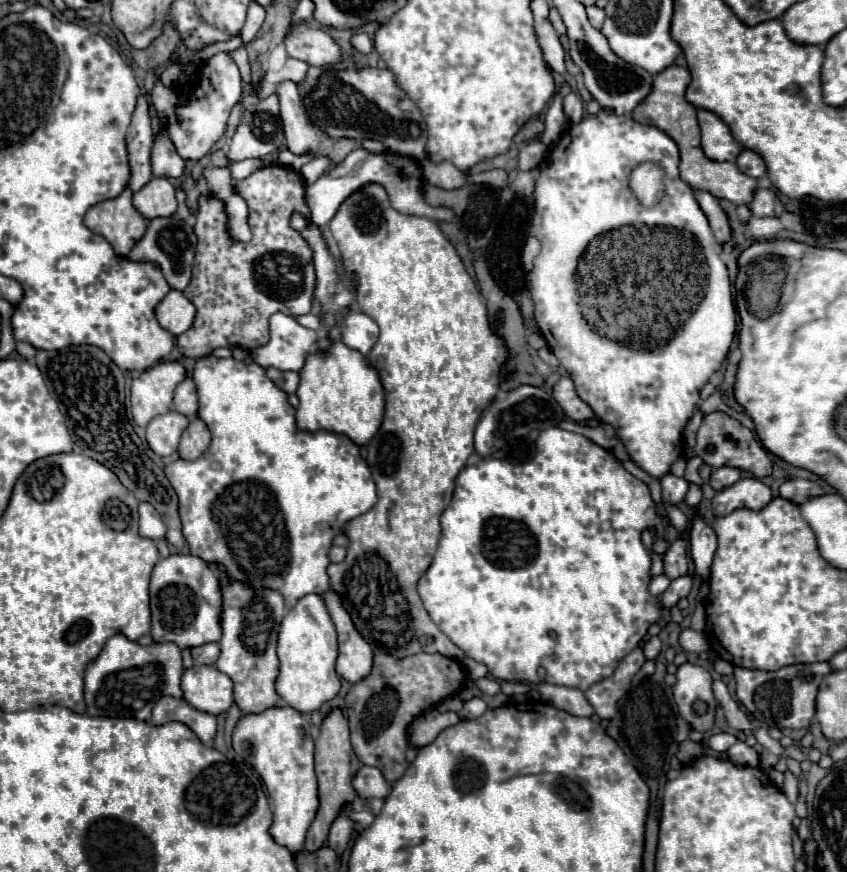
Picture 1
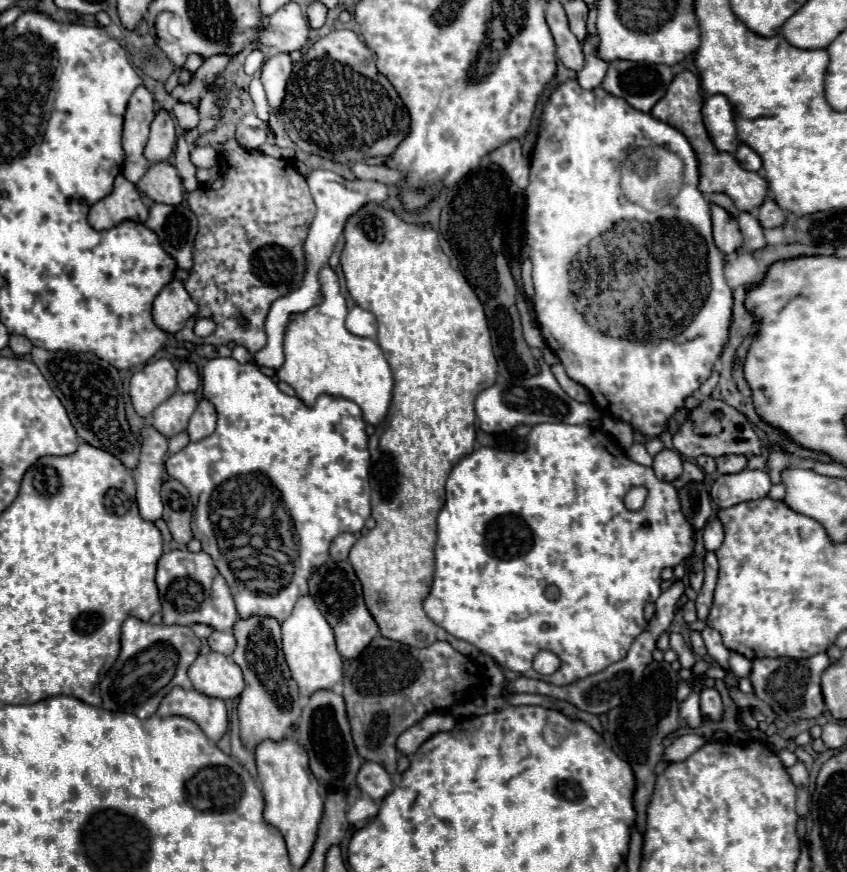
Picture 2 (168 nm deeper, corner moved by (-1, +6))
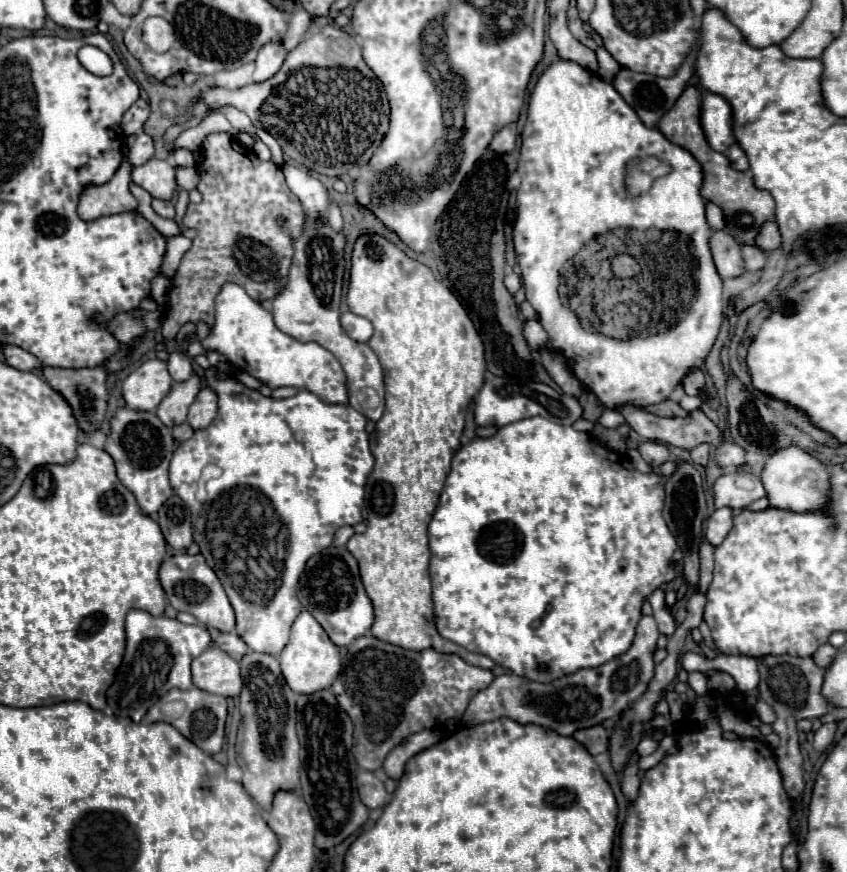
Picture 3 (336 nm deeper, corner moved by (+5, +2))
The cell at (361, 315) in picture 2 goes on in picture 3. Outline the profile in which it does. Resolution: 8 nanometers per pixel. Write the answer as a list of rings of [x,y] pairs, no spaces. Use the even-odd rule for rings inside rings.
[[[342,313],[340,317],[340,323],[342,323],[342,329],[354,339],[354,341],[360,341],[360,343],[366,343],[370,337],[372,337],[372,323],[364,317],[358,317],[354,313]]]

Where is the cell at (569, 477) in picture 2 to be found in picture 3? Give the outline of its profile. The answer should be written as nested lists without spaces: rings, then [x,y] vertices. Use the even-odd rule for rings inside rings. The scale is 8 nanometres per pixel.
[[[530,417],[498,429],[490,439],[476,437],[468,445],[460,447],[452,459],[452,469],[446,477],[444,489],[436,513],[428,525],[430,537],[430,579],[432,579],[432,601],[434,601],[434,623],[442,637],[462,645],[472,653],[490,657],[496,665],[518,673],[530,681],[554,681],[566,673],[578,669],[598,667],[606,661],[628,651],[636,623],[640,621],[642,605],[648,601],[660,583],[674,579],[674,567],[670,565],[676,541],[662,517],[664,505],[664,479],[658,473],[640,473],[628,461],[626,455],[610,451],[588,433],[580,433],[574,427],[562,427],[544,417]],[[546,663],[548,673],[540,673],[538,665]]]

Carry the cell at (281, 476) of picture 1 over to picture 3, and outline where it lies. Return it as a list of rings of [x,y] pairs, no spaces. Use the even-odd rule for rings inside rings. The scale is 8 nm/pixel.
[[[206,369],[204,371],[204,381],[210,389],[214,389],[216,397],[218,397],[218,415],[216,419],[210,423],[210,427],[206,427],[204,431],[194,431],[194,435],[180,443],[172,455],[170,461],[170,485],[174,487],[174,491],[178,493],[178,497],[182,497],[184,501],[192,501],[196,497],[196,483],[200,479],[200,473],[206,465],[214,463],[218,467],[222,467],[222,477],[208,481],[208,501],[202,503],[202,509],[198,513],[198,519],[194,523],[194,541],[200,547],[200,553],[204,555],[206,563],[214,569],[214,573],[218,575],[230,605],[236,613],[236,633],[238,637],[242,637],[242,641],[246,641],[246,645],[254,651],[264,651],[264,653],[272,653],[278,655],[282,651],[282,647],[288,643],[288,635],[290,635],[290,627],[294,623],[294,619],[298,617],[298,613],[302,611],[302,603],[296,597],[296,583],[298,577],[302,573],[302,569],[306,567],[306,561],[314,555],[320,553],[322,549],[330,547],[334,533],[342,527],[342,525],[358,525],[362,523],[362,501],[364,501],[364,485],[366,485],[366,477],[372,471],[374,465],[374,457],[368,449],[368,433],[366,433],[366,417],[362,413],[358,413],[356,409],[352,409],[350,405],[332,405],[332,403],[324,403],[318,395],[310,393],[310,391],[298,391],[294,397],[290,399],[272,399],[272,397],[264,397],[260,391],[246,387],[244,383],[240,383],[238,379],[224,375],[220,377],[218,371]]]

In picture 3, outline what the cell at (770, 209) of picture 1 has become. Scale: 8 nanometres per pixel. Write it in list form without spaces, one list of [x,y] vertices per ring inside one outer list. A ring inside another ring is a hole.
[[[766,221],[766,225],[762,225],[758,237],[756,237],[756,245],[762,249],[762,251],[772,251],[776,247],[780,247],[780,231],[778,231],[778,225],[776,221]]]

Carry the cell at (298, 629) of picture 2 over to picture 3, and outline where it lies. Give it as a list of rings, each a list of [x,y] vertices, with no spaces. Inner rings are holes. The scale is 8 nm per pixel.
[[[306,609],[296,617],[296,621],[292,625],[290,641],[280,653],[280,667],[282,667],[282,675],[284,675],[286,683],[296,693],[316,693],[316,691],[328,689],[334,683],[334,677],[338,677],[340,651],[330,641],[330,637],[322,629],[322,625]]]

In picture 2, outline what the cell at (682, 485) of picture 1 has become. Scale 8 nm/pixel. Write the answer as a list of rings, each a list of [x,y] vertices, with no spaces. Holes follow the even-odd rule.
[[[662,449],[658,455],[654,455],[652,469],[654,469],[656,477],[660,477],[662,481],[674,481],[682,475],[682,459],[680,459],[678,451]]]

